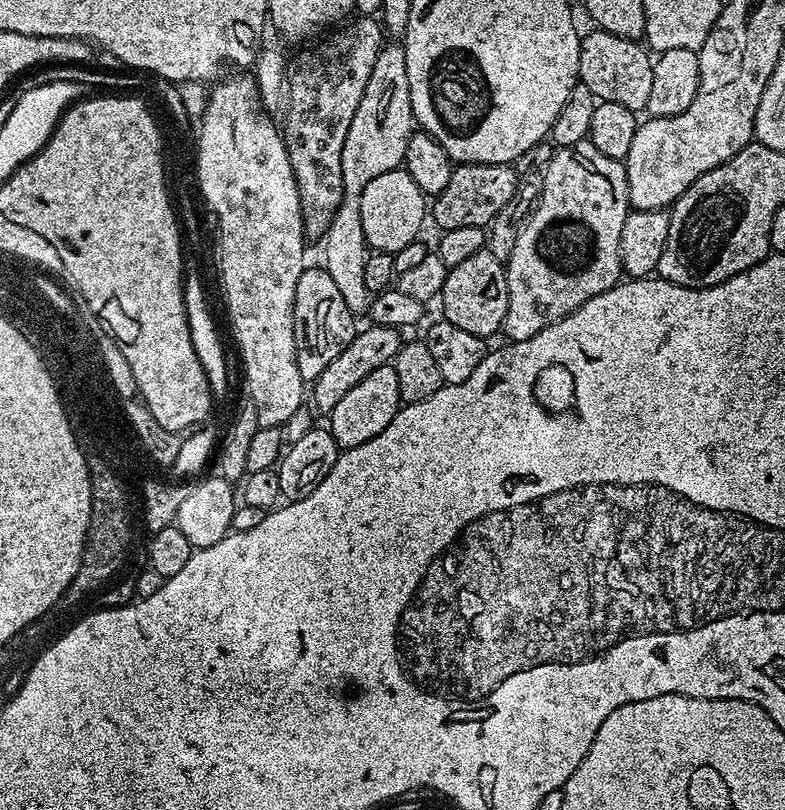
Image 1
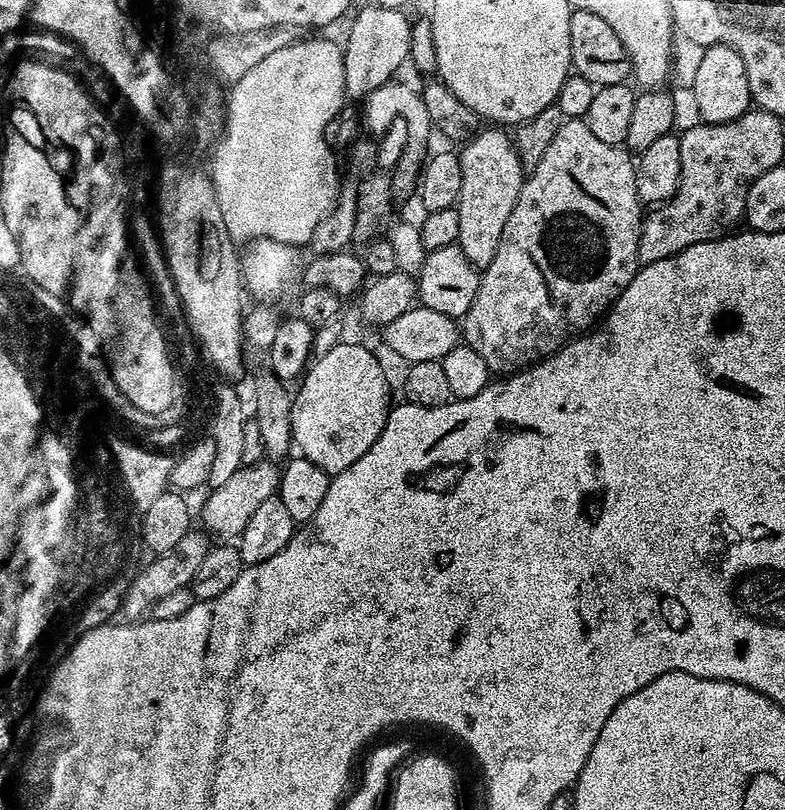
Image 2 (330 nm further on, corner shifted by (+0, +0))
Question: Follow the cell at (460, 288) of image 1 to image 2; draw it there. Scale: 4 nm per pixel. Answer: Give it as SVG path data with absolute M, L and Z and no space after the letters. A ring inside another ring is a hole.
M488 126L476 133L467 144L459 149L458 155L462 166L462 194L456 203L458 214L458 236L456 243L460 245L462 254L470 258L477 270L483 270L494 262L494 253L498 251L498 242L502 242L502 230L514 211L514 202L518 202L518 194L526 179L526 169L520 165L516 146L511 135L508 136L503 127Z

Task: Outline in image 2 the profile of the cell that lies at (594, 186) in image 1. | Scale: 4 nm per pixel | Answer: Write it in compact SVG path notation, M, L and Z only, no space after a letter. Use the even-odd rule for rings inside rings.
M565 119L562 130L558 130L558 134L554 134L554 142L550 142L550 146L546 146L546 154L542 154L542 162L538 162L538 166L527 173L522 190L518 194L518 202L514 202L514 211L510 213L506 227L502 230L502 242L498 242L498 251L494 253L494 262L490 262L490 266L483 269L478 294L474 298L470 310L462 318L463 343L471 346L485 360L488 371L492 374L515 374L525 368L532 367L533 364L539 364L547 356L553 356L554 353L561 351L565 344L575 341L581 334L587 333L615 304L616 299L626 290L626 286L630 286L630 282L636 277L640 264L638 238L640 237L641 223L642 205L636 193L636 165L633 157L623 147L601 142L583 119Z

